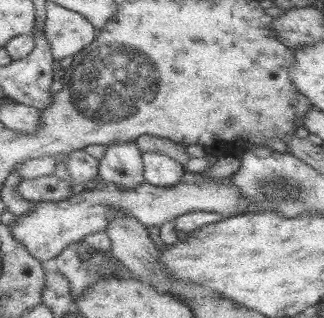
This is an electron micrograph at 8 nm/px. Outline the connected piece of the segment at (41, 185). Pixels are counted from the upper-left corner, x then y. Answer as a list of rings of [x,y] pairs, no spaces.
[[[55,174],[35,179],[21,179],[17,191],[22,198],[32,202],[60,202],[72,194],[71,186],[66,181],[60,180]]]

